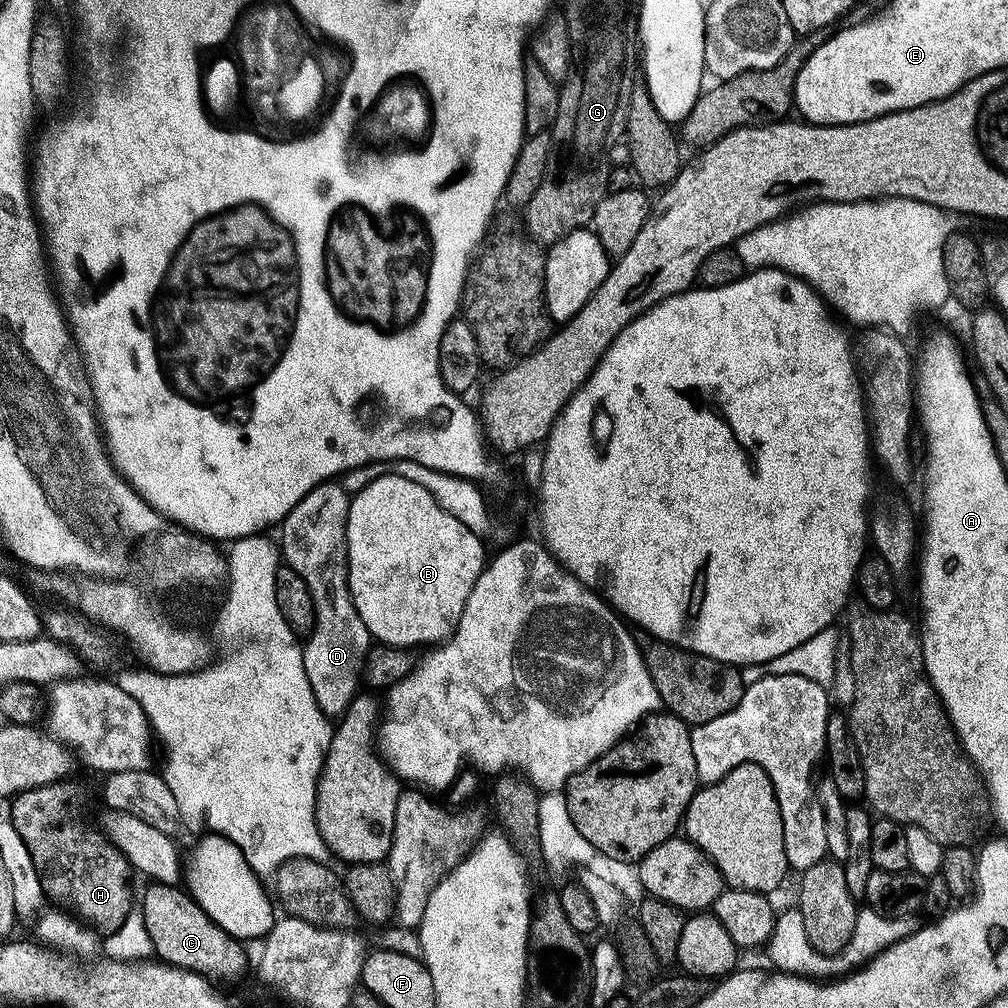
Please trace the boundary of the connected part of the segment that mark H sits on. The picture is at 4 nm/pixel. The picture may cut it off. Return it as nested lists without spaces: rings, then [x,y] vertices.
[[[65,778],[54,784],[44,784],[40,788],[32,788],[21,792],[11,801],[10,819],[14,830],[18,830],[22,842],[26,842],[26,850],[30,850],[30,859],[34,861],[34,870],[38,870],[38,878],[42,882],[42,890],[53,905],[70,910],[73,917],[79,918],[85,925],[91,926],[97,933],[107,934],[118,930],[122,922],[134,912],[134,896],[132,900],[132,876],[134,870],[128,860],[114,846],[107,831],[95,828],[84,817],[84,800],[80,797],[80,788]]]

